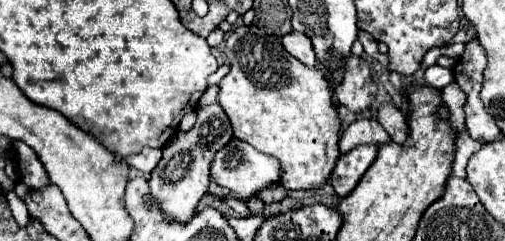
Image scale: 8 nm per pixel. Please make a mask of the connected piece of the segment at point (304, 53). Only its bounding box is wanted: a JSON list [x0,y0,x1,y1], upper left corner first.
[280,31,318,67]

